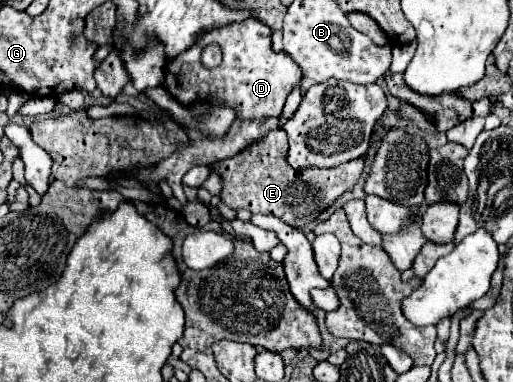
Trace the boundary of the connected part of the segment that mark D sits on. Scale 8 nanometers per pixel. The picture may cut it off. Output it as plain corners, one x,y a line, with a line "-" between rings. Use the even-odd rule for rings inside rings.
248,18
242,22
230,22
218,30
202,32
202,38
198,38
190,50
184,50
178,58
170,58
170,62
166,62
162,86
182,106
192,106
214,98
220,100
222,106
236,110
240,120
264,120
282,114
288,94
294,86
300,86
302,76
302,68
284,50
272,50
270,28
258,18
-
212,42
220,44
224,58
220,66
208,70
200,62
200,52

